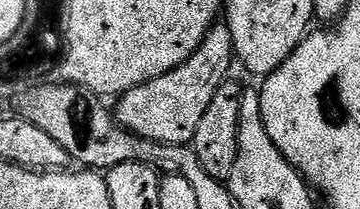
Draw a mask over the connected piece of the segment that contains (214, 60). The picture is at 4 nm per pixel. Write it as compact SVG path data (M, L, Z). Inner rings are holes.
M215 24L204 36L202 47L189 58L183 66L177 66L164 76L156 76L156 80L148 80L117 99L116 117L119 124L136 136L156 140L160 144L176 144L188 146L193 143L196 128L200 128L200 120L204 120L204 112L208 112L208 104L212 104L212 96L222 87L222 83L231 77L230 65L235 65L236 55L230 29L225 24Z

